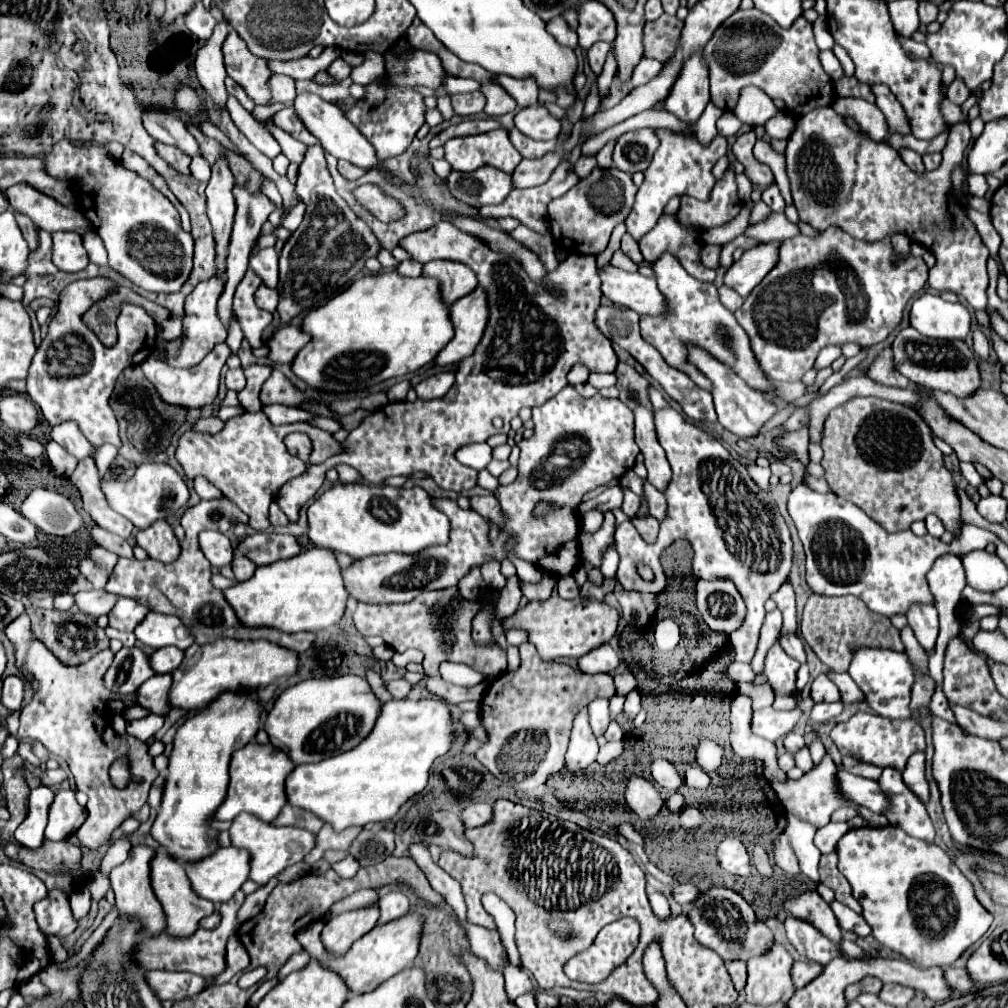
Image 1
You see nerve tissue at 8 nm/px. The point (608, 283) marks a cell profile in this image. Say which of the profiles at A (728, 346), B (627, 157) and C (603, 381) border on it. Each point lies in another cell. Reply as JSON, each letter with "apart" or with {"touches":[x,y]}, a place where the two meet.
{"A":{"touches":[665,300]},"B":"apart","C":"apart"}

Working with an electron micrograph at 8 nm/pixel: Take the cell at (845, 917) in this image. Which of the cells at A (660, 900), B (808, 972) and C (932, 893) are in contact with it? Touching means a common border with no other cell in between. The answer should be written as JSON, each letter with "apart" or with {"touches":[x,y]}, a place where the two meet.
{"A":"apart","B":"apart","C":{"touches":[867,922]}}

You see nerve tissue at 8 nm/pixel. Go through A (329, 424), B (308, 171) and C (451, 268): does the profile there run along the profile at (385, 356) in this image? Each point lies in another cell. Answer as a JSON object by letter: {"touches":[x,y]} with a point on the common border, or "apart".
{"A":"apart","B":{"touches":[338,293]},"C":{"touches":[438,287]}}

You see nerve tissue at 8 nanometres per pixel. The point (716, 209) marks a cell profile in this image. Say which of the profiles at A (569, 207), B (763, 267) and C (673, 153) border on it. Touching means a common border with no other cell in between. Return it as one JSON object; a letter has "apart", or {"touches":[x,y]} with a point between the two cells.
{"A":"apart","B":"apart","C":{"touches":[700,199]}}

